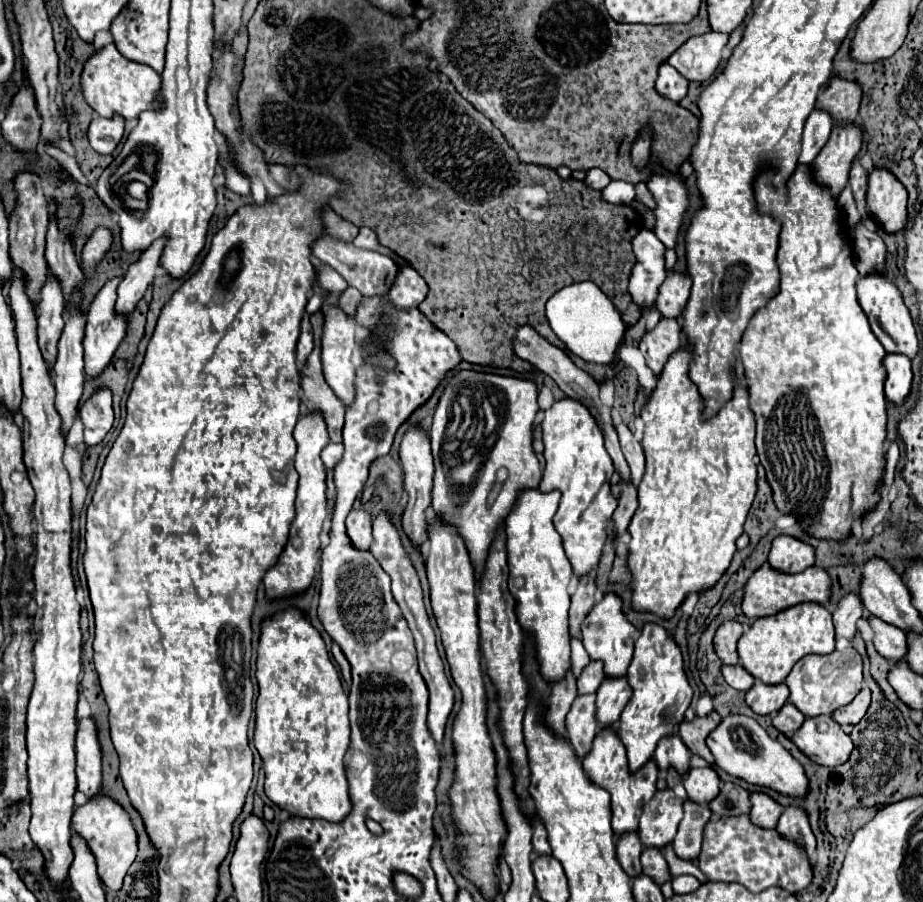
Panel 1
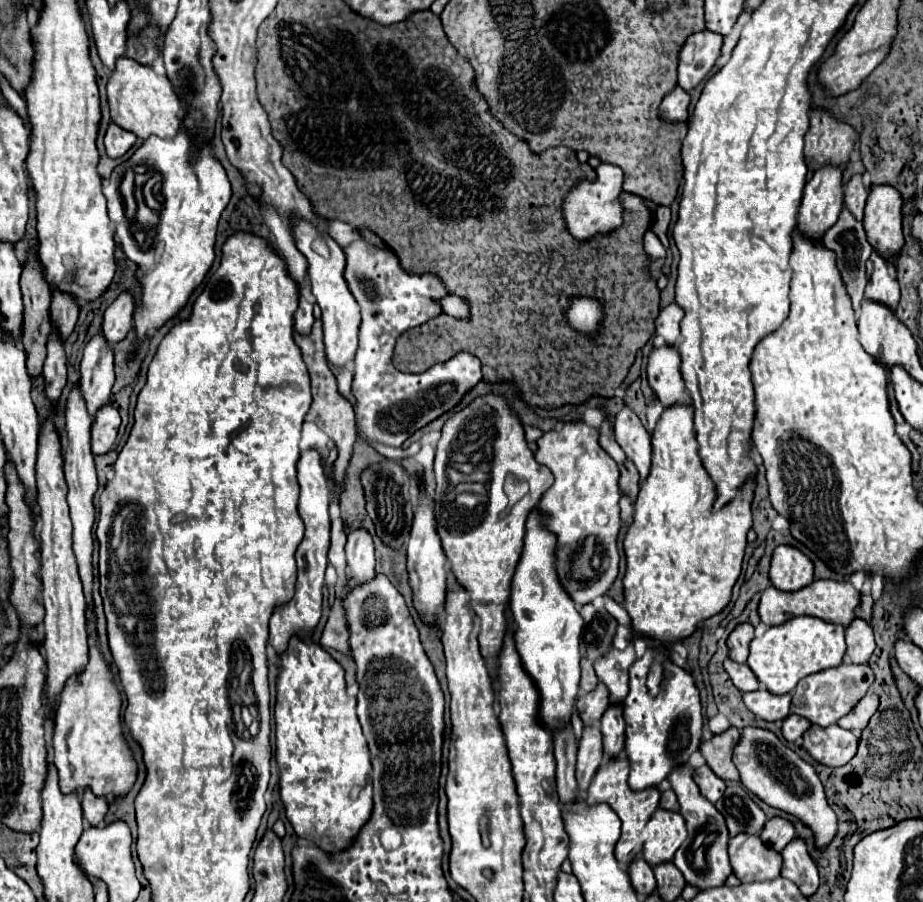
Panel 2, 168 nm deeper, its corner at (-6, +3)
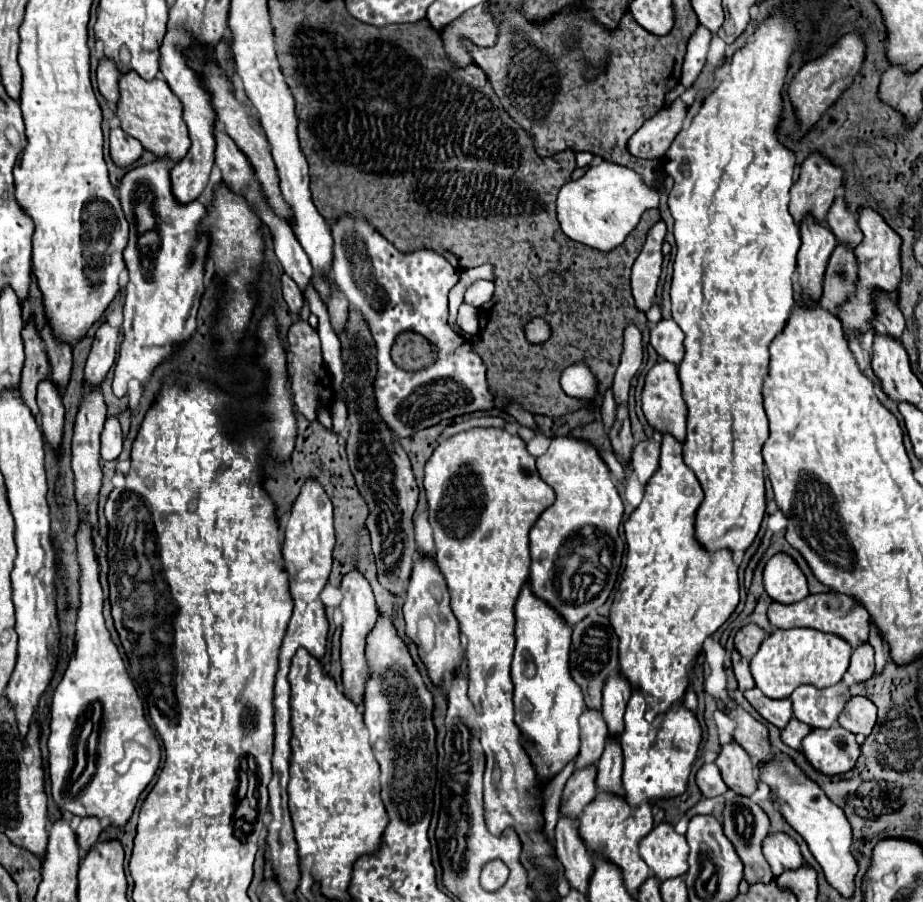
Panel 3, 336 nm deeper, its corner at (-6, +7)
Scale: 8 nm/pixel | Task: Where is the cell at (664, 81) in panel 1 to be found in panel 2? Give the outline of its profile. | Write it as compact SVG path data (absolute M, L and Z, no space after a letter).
M676 86L670 94L666 94L666 98L660 104L660 112L662 116L666 116L668 120L684 120L688 118L688 104L690 104L690 96L686 90L682 90L680 86Z

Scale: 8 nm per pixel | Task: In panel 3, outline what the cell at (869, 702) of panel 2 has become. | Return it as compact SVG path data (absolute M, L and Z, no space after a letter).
M854 696L848 700L848 706L844 706L842 714L838 716L838 724L852 734L868 736L876 724L876 706L872 700L864 696Z

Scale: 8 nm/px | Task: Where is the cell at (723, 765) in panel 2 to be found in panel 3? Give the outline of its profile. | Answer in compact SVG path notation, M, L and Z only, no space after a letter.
M736 742L722 746L716 758L716 766L722 772L726 786L736 794L752 796L754 790L758 788L758 776L756 770L752 768L752 760Z

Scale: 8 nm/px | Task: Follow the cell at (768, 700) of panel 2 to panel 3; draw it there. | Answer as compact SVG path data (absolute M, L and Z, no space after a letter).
M758 688L746 690L744 696L756 708L756 712L764 720L768 720L770 724L778 726L780 730L792 720L792 704L790 704L790 700L772 700L772 698L766 698Z

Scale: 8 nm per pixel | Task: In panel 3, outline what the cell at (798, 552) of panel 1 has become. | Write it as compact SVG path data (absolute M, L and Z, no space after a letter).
M776 554L764 568L764 590L778 604L794 604L808 596L806 576L788 554Z

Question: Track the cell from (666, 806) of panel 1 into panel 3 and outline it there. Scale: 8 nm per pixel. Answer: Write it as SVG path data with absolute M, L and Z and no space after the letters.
M662 822L640 842L640 856L660 882L682 876L688 858L686 836L676 834L670 824Z

